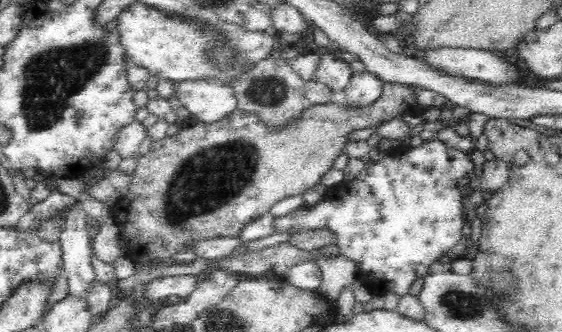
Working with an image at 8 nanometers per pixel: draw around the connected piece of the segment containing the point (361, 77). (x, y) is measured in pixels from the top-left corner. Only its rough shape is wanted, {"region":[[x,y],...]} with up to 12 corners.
{"region":[[356,72],[344,88],[350,109],[371,106],[384,81]]}

